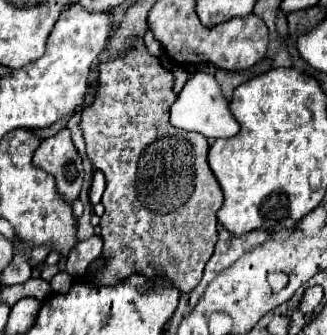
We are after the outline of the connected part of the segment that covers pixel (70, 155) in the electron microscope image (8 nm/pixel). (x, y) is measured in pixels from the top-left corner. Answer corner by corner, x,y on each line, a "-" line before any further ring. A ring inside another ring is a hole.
61,128
55,136
41,140
33,154
33,164
57,180
57,190
65,200
75,200
83,184
81,156
71,140
69,128

